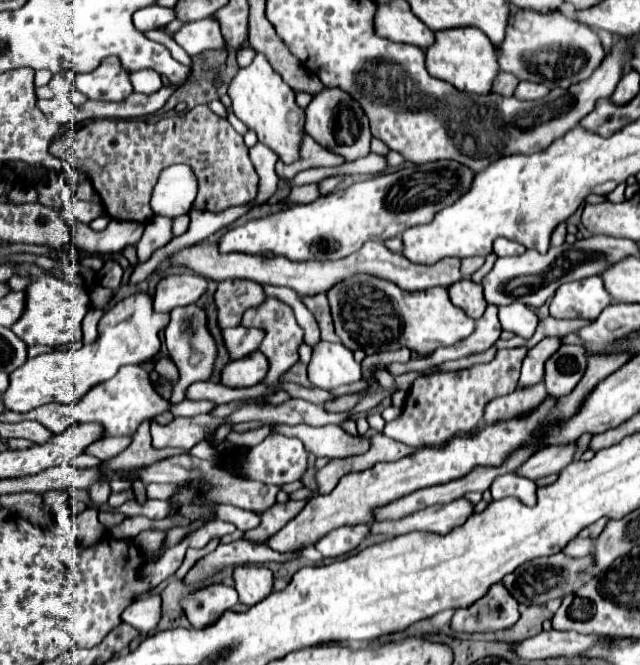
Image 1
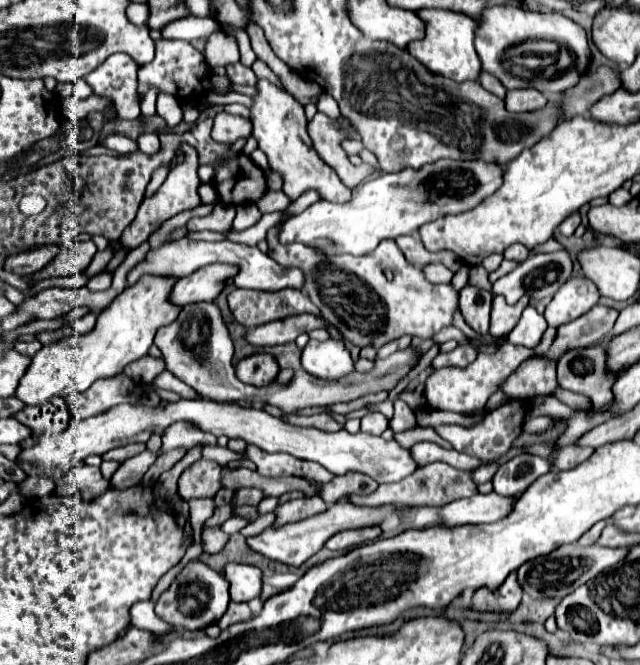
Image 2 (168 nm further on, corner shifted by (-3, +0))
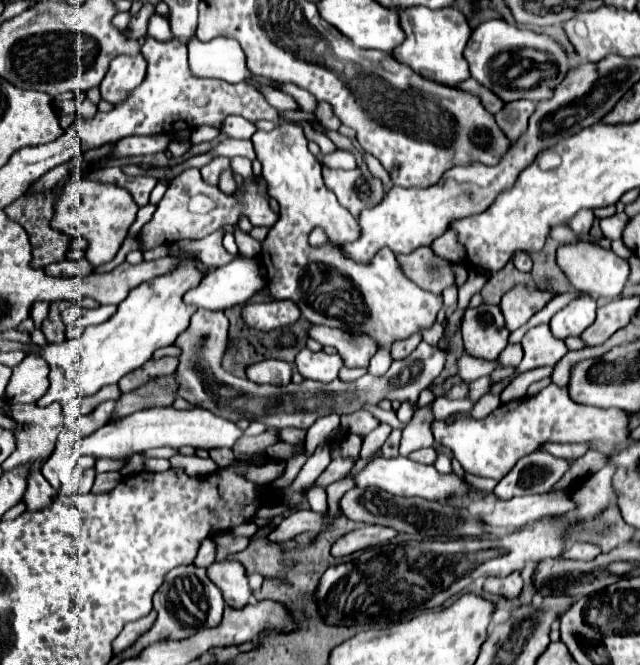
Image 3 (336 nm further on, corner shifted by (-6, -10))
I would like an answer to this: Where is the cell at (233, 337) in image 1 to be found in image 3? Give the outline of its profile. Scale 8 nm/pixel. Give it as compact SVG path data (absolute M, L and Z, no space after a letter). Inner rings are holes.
M312 326L308 336L318 340L320 344L336 348L344 366L348 368L366 368L370 358L378 350L378 344L374 344L374 340L370 340L368 336L350 336L348 332L342 332L338 328Z

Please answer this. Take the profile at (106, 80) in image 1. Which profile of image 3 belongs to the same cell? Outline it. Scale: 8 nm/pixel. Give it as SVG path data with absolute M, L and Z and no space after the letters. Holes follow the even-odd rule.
M116 56L100 84L102 98L110 104L122 102L130 90L138 88L146 76L146 60L138 56Z

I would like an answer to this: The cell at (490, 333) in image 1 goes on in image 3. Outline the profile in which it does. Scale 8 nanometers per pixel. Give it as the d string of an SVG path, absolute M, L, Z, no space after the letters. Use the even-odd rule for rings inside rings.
M516 284L510 292L502 296L500 308L506 318L506 328L512 332L526 324L538 310L542 310L554 298L552 292L542 292L528 284Z

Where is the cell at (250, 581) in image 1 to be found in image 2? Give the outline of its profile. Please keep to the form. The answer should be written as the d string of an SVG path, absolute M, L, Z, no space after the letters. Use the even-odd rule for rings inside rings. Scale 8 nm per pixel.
M227 564L223 576L231 582L229 594L233 602L249 602L261 596L263 588L263 572L257 566L249 564Z

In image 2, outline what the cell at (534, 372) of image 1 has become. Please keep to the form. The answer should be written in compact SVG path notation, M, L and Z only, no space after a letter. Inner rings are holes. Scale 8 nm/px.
M597 304L577 320L559 326L551 348L543 354L543 360L557 360L567 348L585 348L595 344L603 334L613 328L617 314L617 310Z

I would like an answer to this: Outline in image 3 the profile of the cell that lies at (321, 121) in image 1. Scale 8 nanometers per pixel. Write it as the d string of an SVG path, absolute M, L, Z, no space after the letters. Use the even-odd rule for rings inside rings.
M324 168L324 182L354 218L360 216L362 208L374 208L374 204L380 204L382 196L386 194L382 182L368 172L344 172ZM360 180L366 180L368 190L360 190L356 186Z

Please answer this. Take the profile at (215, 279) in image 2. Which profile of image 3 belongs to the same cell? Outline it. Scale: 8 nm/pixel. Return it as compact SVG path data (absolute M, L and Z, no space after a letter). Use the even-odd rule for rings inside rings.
M236 256L226 266L220 266L216 270L208 272L196 288L192 288L184 294L184 300L186 300L186 304L194 304L198 308L226 310L226 308L232 308L232 306L238 306L238 304L240 306L246 304L262 288L266 288L266 272L262 272L262 262L258 258Z

